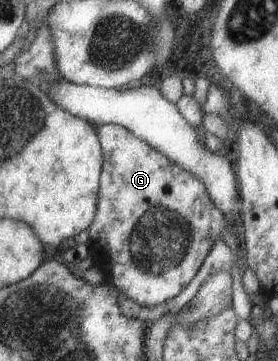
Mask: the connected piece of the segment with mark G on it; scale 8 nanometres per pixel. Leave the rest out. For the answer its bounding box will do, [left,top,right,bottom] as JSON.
[87,124,232,307]

